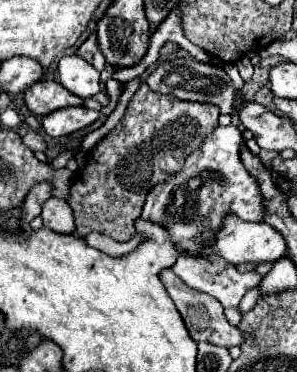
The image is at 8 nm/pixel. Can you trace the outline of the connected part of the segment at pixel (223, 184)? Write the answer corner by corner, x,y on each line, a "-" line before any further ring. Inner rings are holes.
233,125
221,127
203,139
203,145
187,157
183,169
171,175
163,185
155,185
147,193
143,205
143,217
163,225
171,239
189,251
199,251
215,231
219,231
227,211
233,211
245,221
263,221
261,193
257,181
245,171
241,159
241,131

